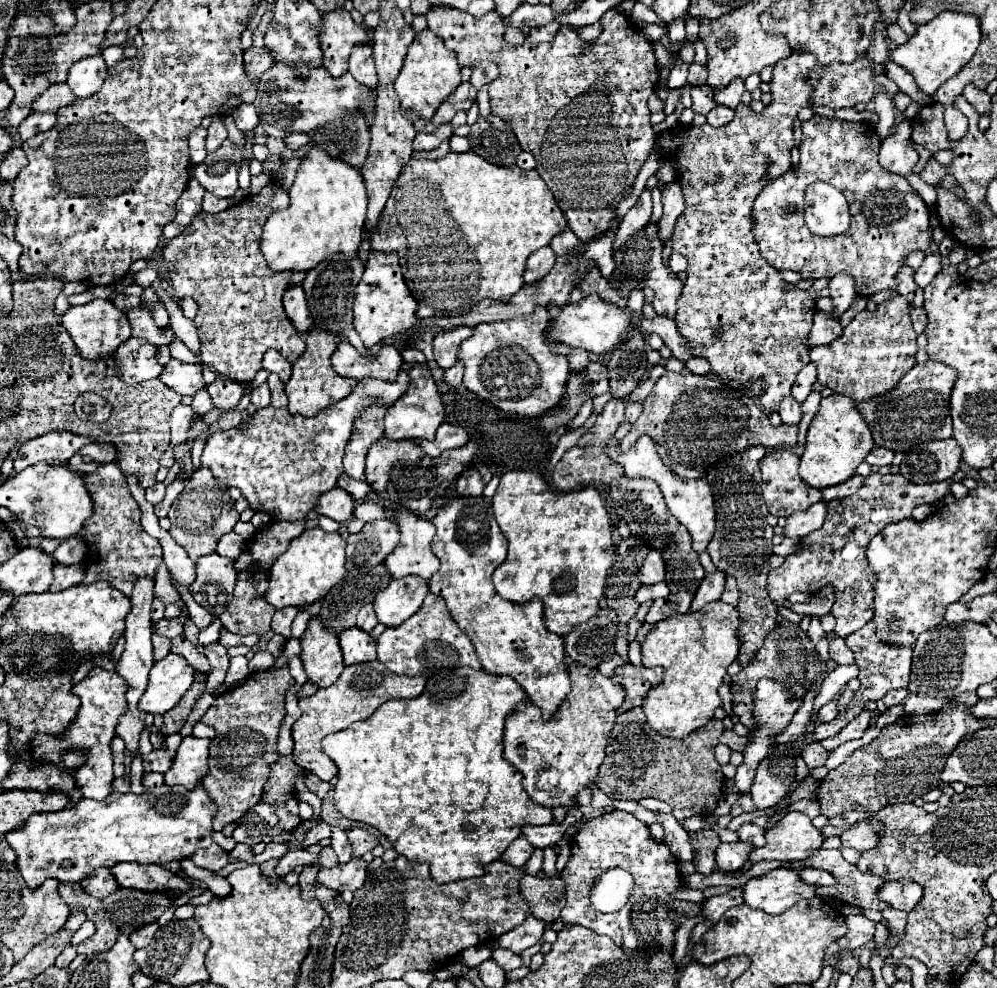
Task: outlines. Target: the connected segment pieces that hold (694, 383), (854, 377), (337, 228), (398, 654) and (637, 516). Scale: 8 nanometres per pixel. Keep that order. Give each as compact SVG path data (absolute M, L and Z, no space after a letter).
M689 369L679 373L665 371L643 405L643 413L621 441L621 451L631 447L639 435L649 435L663 463L679 477L701 477L707 467L725 455L743 451L751 445L763 445L767 449L791 449L797 445L799 423L793 427L783 425L783 429L773 427L767 413L757 407L751 397L727 387L713 375L701 377L693 375Z
M897 295L879 305L875 313L861 311L843 329L843 335L831 345L811 349L811 361L817 367L817 379L833 393L849 395L857 403L873 399L897 387L899 379L917 363L917 333L909 319L911 305L905 297Z
M313 147L309 155L301 161L297 169L297 177L293 187L289 189L289 207L281 211L273 211L263 225L261 237L261 251L267 259L271 271L311 271L321 261L333 257L335 253L345 253L349 257L357 257L357 249L363 237L365 225L365 211L367 211L367 189L361 173L349 167L341 159L331 159L321 147Z
M429 593L421 605L421 609L409 617L401 627L385 629L377 639L377 657L389 671L397 675L433 675L437 671L451 671L457 667L473 667L481 669L481 661L475 655L475 647L465 631L451 619L445 599Z
M627 475L619 477L609 485L609 499L613 503L615 513L629 525L631 533L641 539L647 547L661 551L665 559L665 583L669 585L671 593L667 599L657 599L653 607L647 613L647 623L659 623L667 617L673 617L675 613L683 615L689 611L691 599L701 585L705 577L705 569L699 563L699 555L691 547L691 535L673 519L671 511L667 511L665 499L661 495L661 489L651 479L629 479Z

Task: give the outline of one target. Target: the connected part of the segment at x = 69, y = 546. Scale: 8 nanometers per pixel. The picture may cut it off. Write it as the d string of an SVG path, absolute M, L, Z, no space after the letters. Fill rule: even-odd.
M71 537L57 547L57 551L53 553L53 559L61 565L75 565L75 563L81 563L85 555L87 555L87 543L81 537Z

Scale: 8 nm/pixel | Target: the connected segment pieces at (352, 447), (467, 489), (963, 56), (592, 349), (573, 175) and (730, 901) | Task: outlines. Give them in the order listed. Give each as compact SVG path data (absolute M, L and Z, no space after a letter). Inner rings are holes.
M371 403L369 407L363 407L359 417L353 421L353 433L345 447L345 473L353 479L363 479L365 471L365 457L373 443L385 437L383 429L383 417L385 417L387 405L383 403Z
M469 467L469 471L465 471L465 475L457 477L457 495L479 497L479 495L483 495L483 489L485 489L485 481L475 467Z
M943 11L927 25L917 27L915 35L905 45L895 47L891 59L899 67L907 69L915 77L917 87L931 97L945 81L957 75L971 61L979 43L981 43L981 29L979 29L979 19L975 15Z
M587 295L579 303L565 305L559 315L553 319L553 325L547 327L543 333L551 341L565 343L569 347L581 347L589 353L605 353L615 349L631 331L631 313L629 309L621 309L613 303L605 303L599 295Z
M431 7L429 13L427 13L427 25L429 25L429 29L431 29L437 37L441 37L441 39L445 41L445 45L447 45L451 51L457 53L459 65L473 65L473 63L483 61L483 59L495 61L495 63L499 65L501 77L489 83L491 111L511 125L511 129L513 129L515 135L519 137L519 145L523 147L523 151L529 151L529 153L535 155L535 159L537 159L537 167L535 167L537 173L543 177L543 181L547 183L549 191L555 195L555 201L557 201L559 207L563 209L563 213L565 213L565 217L567 217L567 221L569 221L571 231L573 231L583 243L593 241L595 237L603 235L603 233L611 227L611 221L617 219L617 217L615 217L615 209L617 209L619 201L625 199L625 197L631 193L633 183L635 183L635 177L637 177L641 165L645 163L645 159L649 157L649 153L651 153L651 149L653 149L653 145L655 145L655 131L653 131L653 127L651 127L651 123L649 123L651 111L647 109L647 99L649 99L649 95L657 89L657 83L659 83L657 61L655 61L655 53L653 53L653 47L651 47L653 43L645 39L645 35L641 33L641 29L637 29L637 25L635 25L627 15L615 13L613 9L607 11L607 13L601 17L601 21L603 21L603 33L599 35L599 39L595 39L595 41L591 43L589 51L583 53L583 47L587 45L587 41L583 41L583 39L581 39L571 27L567 27L567 25L561 27L561 29L557 31L557 35L553 37L553 41L549 41L549 43L507 45L507 41L505 41L503 37L505 33L503 19L499 17L495 11L491 11L491 15L485 13L483 17L479 18L473 17L469 13L465 13L453 7Z
M741 887L731 889L731 891L727 891L727 893L719 895L719 897L707 899L705 905L703 905L703 917L705 917L705 919L719 921L721 915L723 915L727 909L731 909L731 907L735 907L735 905L741 905L741 903L743 903L743 891L741 891Z

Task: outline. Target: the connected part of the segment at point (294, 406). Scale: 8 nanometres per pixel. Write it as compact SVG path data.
M313 329L307 333L307 349L305 353L293 363L293 373L291 373L291 379L285 383L285 393L289 397L289 405L287 405L287 411L289 415L303 415L303 417L313 417L317 415L321 409L345 399L349 393L351 393L351 381L337 375L331 367L331 353L335 351L337 347L337 341L331 333L323 331L323 329Z

